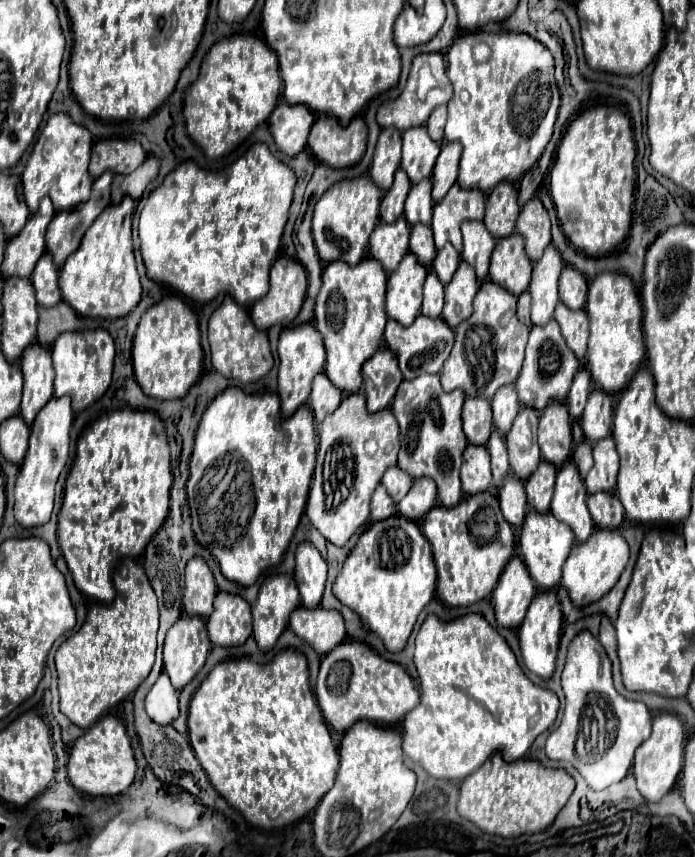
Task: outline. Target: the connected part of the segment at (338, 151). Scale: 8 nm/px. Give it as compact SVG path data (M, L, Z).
M319 116L311 128L307 148L321 164L327 164L331 168L355 166L363 158L365 148L367 148L367 124L363 122L363 118L353 118L351 124L343 128L333 116Z

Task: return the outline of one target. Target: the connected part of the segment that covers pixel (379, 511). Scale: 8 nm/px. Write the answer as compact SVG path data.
M379 484L371 496L371 518L373 520L385 520L389 516L393 516L397 512L395 502L391 500L391 496L387 494L387 490L383 488L383 484Z

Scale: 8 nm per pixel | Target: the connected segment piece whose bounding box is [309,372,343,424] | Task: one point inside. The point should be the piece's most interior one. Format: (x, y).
(324, 398)

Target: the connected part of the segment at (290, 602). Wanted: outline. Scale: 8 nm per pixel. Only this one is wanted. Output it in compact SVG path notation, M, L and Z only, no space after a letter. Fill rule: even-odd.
M277 574L263 582L253 606L253 638L263 652L275 646L291 612L299 606L299 590L291 574Z

